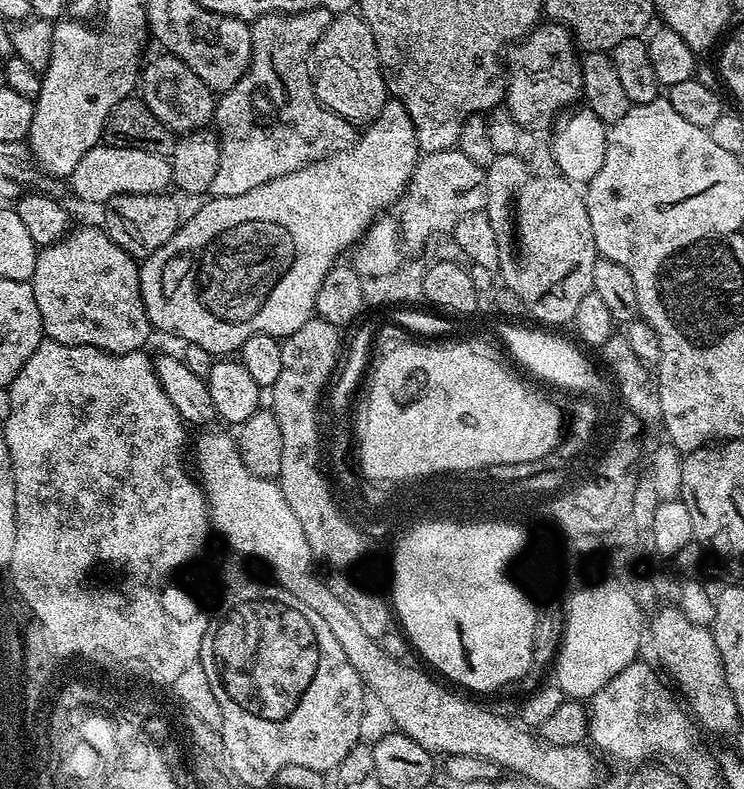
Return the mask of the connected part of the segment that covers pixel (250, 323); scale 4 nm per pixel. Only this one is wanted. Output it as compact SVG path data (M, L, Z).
M394 98L386 100L381 112L363 130L365 132L359 133L356 143L347 148L341 148L340 151L315 160L313 164L302 166L290 174L282 174L254 190L246 190L246 194L212 196L189 220L187 217L173 237L139 265L140 293L153 329L160 331L161 328L162 331L169 332L172 336L181 336L182 339L197 344L202 351L213 352L213 357L220 358L225 354L235 353L254 334L270 334L283 338L294 334L294 330L306 326L306 322L313 319L316 310L316 295L318 286L322 286L322 278L326 278L332 265L341 259L340 252L346 251L348 247L349 251L363 237L364 233L369 231L370 225L377 219L376 212L390 207L392 203L393 207L403 197L416 161L421 155L420 148L416 145L414 122L410 122L410 114L406 114L406 106L402 106Z

